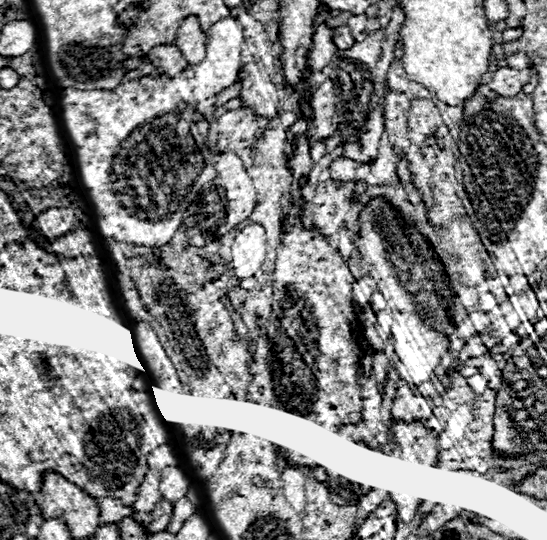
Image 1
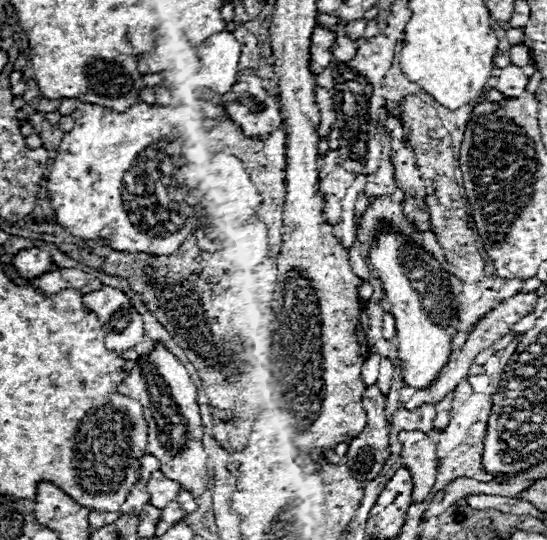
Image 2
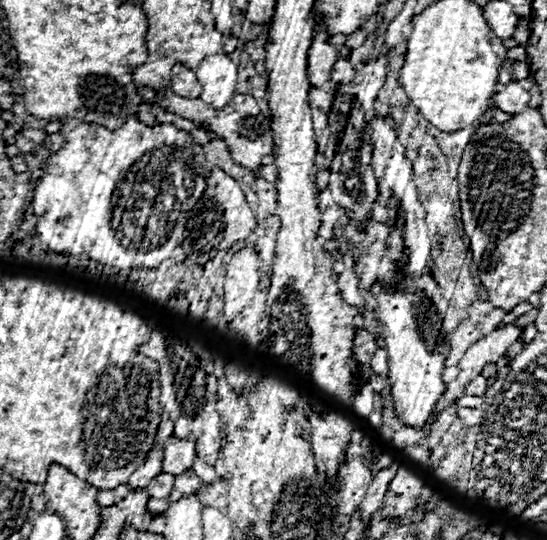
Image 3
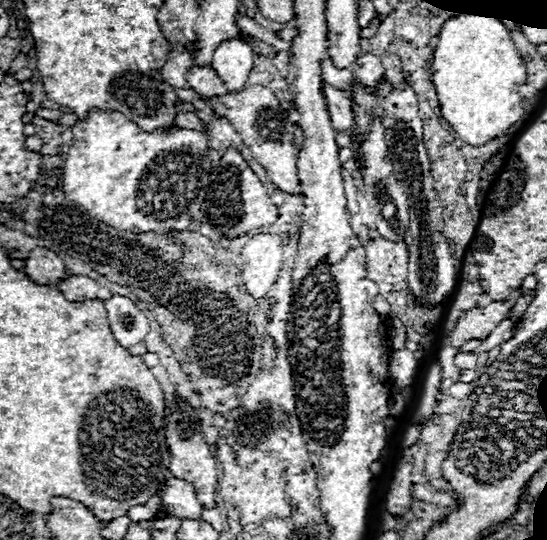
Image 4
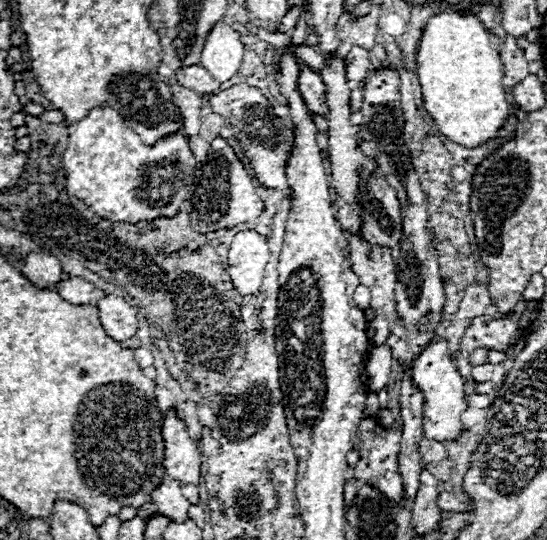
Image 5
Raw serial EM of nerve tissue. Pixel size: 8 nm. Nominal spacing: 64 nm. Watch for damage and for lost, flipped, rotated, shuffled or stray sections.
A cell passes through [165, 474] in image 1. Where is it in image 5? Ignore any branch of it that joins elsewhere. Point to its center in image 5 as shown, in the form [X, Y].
[169, 498]

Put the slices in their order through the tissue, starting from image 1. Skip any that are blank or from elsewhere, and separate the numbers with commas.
1, 2, 3, 4, 5

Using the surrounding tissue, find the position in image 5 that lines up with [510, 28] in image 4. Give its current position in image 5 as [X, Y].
[488, 18]

